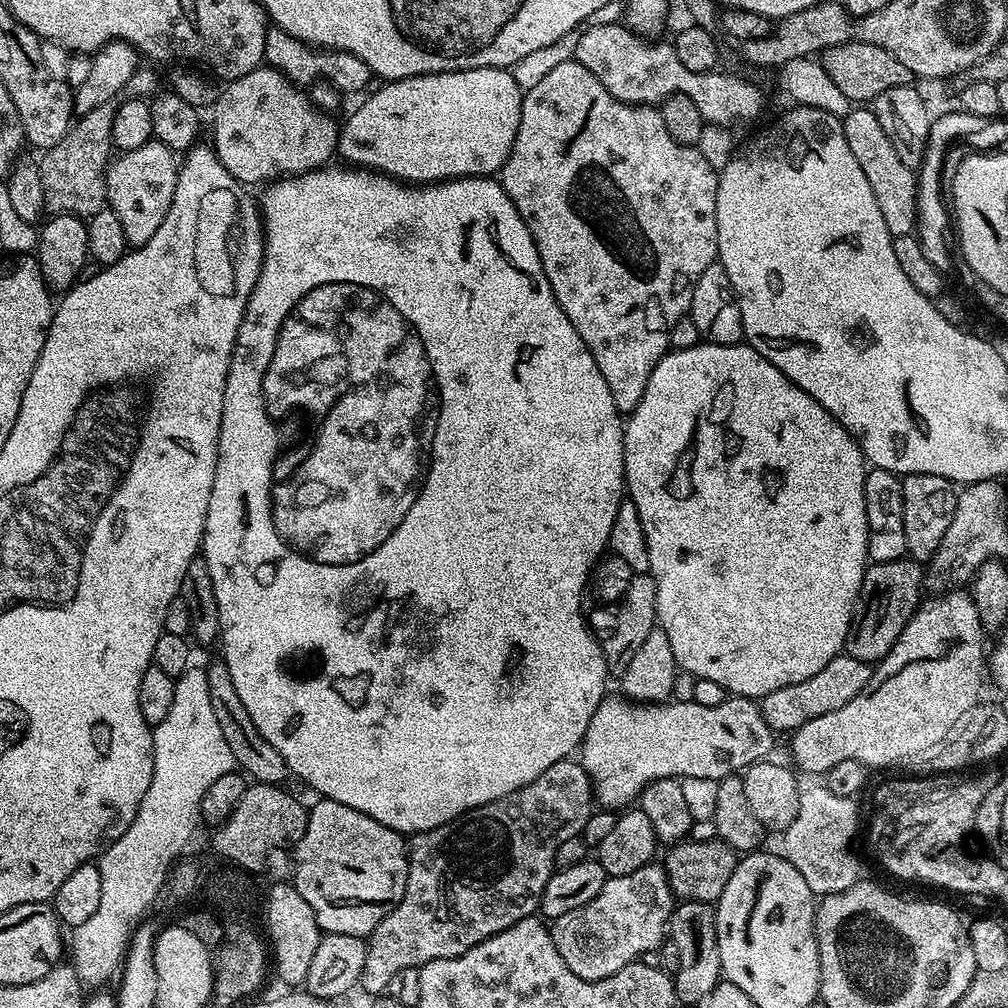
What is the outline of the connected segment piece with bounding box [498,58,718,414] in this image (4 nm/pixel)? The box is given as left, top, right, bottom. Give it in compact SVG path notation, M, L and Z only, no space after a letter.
M575 58L562 62L538 82L538 86L527 89L523 93L524 101L518 122L518 134L514 138L512 152L506 158L504 167L498 173L498 182L504 192L514 202L522 222L530 230L536 243L538 258L542 262L542 270L546 270L546 278L554 290L554 298L558 306L570 318L570 326L578 330L582 342L594 354L594 362L598 370L602 370L602 378L606 378L606 386L610 386L610 394L614 398L614 406L622 414L631 414L642 402L642 394L646 390L646 382L650 382L650 374L654 366L669 351L668 331L674 322L685 319L689 315L694 286L698 286L698 278L702 278L702 270L706 266L717 263L718 257L718 218L716 217L716 191L718 190L718 172L702 158L699 147L691 144L679 144L670 138L670 130L666 130L666 122L662 122L659 107L643 104L624 104L586 70Z

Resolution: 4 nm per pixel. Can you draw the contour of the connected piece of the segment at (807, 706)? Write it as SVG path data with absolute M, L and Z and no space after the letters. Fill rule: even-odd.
M847 654L838 655L826 662L826 666L822 666L814 678L806 678L806 682L794 682L794 686L782 686L782 690L774 690L763 696L759 701L760 713L766 718L773 733L791 734L810 722L810 718L822 718L822 714L842 710L842 706L846 706L846 702L850 702L850 698L854 698L854 694L858 694L866 682L870 682L872 670L873 665L858 658Z

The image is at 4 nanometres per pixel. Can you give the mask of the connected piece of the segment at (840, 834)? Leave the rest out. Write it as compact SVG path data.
M813 786L801 791L798 802L798 814L794 822L782 829L784 836L784 859L806 878L813 897L823 898L838 894L861 879L860 864L852 853L852 839L856 836L856 827L860 824L860 812L853 798L841 798L839 794L830 794L823 786Z

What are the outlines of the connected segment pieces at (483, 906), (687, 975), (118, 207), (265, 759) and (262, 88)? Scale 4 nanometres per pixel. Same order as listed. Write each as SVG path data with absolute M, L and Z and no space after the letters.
M575 759L554 762L534 782L506 794L489 804L463 812L458 818L437 828L415 833L408 848L408 877L406 890L389 919L367 937L366 962L358 987L374 998L387 993L390 982L407 968L438 958L454 958L466 954L486 938L514 926L522 918L539 909L542 890L550 882L556 868L556 851L566 838L583 833L594 811L592 779L583 764Z
M683 901L674 909L669 920L670 940L673 940L678 956L678 970L673 984L677 1001L681 1004L701 1003L721 979L720 955L718 954L715 909L704 903Z
M155 138L138 146L138 150L117 155L109 163L104 177L106 204L118 214L129 245L148 244L154 238L170 210L170 202L174 202L174 186L178 186L179 177L177 153Z
M222 662L207 665L208 681L210 682L210 702L214 702L214 714L218 717L218 727L222 730L222 735L226 737L226 742L230 746L230 752L236 759L239 771L247 774L257 784L274 784L283 785L284 779L289 779L290 773L286 762L282 758L282 754L278 754L278 750L274 750L274 746L270 746L270 742L266 742L266 738L262 738L262 734L258 730L258 726L254 726L254 718L250 718L250 714L246 714L246 706L242 706L242 698L238 698L238 690L234 690L234 678L230 678L230 670Z
M261 66L250 70L250 74L242 78L227 81L223 87L211 109L210 144L216 153L216 159L241 184L264 186L285 176L301 176L304 172L315 172L317 168L325 167L331 161L328 159L332 155L337 155L340 142L338 124L332 121L331 115L321 112L305 93L303 96L300 93L303 91L284 73Z

